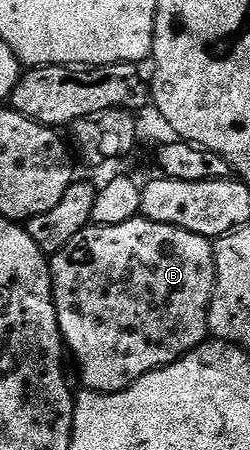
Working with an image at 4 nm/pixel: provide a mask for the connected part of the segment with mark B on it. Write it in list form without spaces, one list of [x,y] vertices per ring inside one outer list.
[[[139,214],[128,222],[120,222],[120,226],[104,226],[94,224],[86,228],[64,250],[53,253],[49,257],[50,277],[54,279],[54,305],[60,322],[62,339],[65,347],[74,355],[78,363],[78,376],[82,379],[81,387],[88,392],[119,392],[124,390],[133,380],[139,380],[157,368],[168,366],[172,362],[181,360],[194,348],[206,343],[210,332],[210,299],[214,293],[214,283],[218,277],[218,268],[214,265],[214,246],[211,237],[192,234],[183,228],[168,226],[160,222],[152,222]]]

